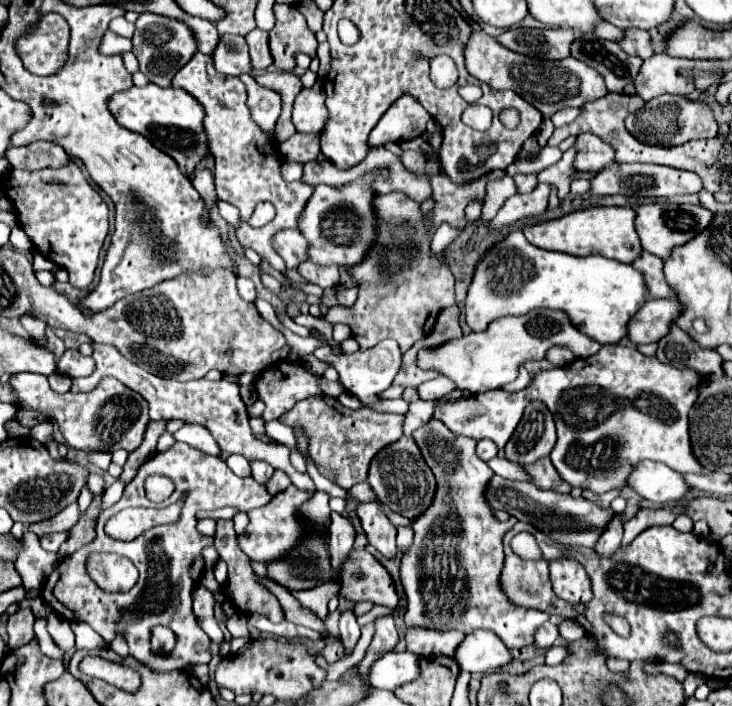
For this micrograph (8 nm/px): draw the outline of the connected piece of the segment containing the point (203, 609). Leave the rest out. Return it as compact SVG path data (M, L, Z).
M197 585L193 589L193 613L197 617L199 627L211 637L215 645L219 645L223 641L223 631L219 629L219 623L213 615L213 607L215 607L213 591L207 591L203 585Z

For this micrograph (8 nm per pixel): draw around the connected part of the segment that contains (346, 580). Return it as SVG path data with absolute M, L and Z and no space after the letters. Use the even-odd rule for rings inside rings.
M365 549L347 557L341 573L341 595L353 603L373 601L387 607L397 607L399 603L391 575Z

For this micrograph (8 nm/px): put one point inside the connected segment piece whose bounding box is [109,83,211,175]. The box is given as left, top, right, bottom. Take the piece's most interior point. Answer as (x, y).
(171, 119)

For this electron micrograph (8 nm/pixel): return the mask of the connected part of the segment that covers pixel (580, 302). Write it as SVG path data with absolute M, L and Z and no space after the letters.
M513 231L477 265L465 313L473 331L485 331L491 321L503 315L523 315L537 307L563 309L583 333L601 345L613 345L627 337L629 319L647 299L645 279L631 265L601 255L579 259L567 253L545 251L531 245L523 231Z

